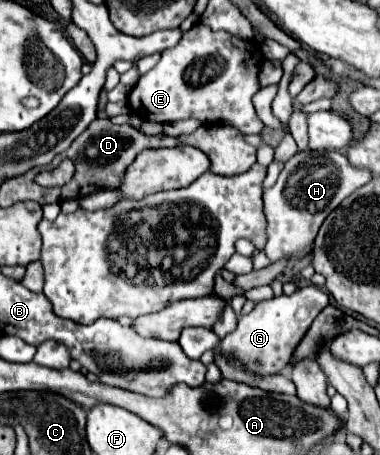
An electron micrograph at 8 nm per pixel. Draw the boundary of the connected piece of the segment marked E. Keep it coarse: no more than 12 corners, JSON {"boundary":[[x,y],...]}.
{"boundary":[[196,23],[128,95],[146,121],[260,133],[258,45]]}

